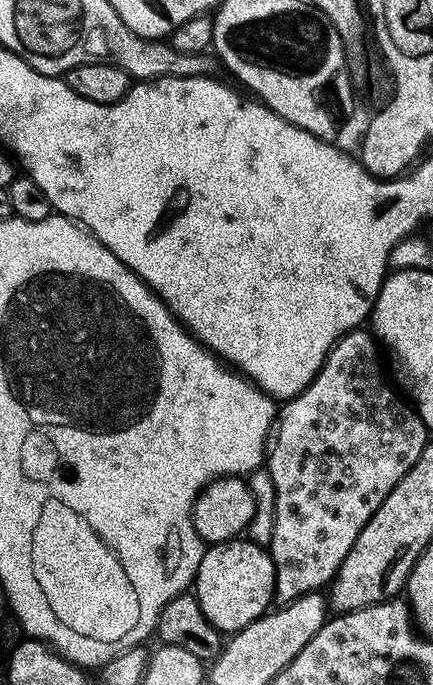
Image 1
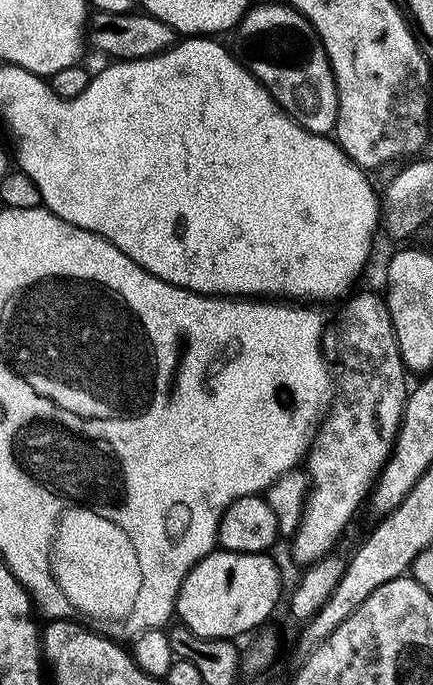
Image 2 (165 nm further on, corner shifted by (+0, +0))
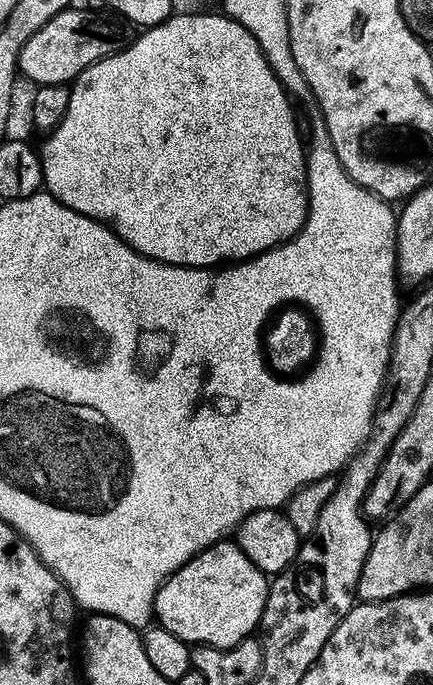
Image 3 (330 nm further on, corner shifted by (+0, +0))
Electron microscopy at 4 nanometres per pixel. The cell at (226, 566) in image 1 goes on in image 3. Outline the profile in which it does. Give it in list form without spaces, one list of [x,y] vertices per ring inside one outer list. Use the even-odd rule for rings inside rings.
[[[234,542],[212,544],[161,586],[154,616],[159,627],[178,634],[190,646],[209,644],[215,648],[233,648],[259,629],[269,583],[266,573],[258,570]]]

